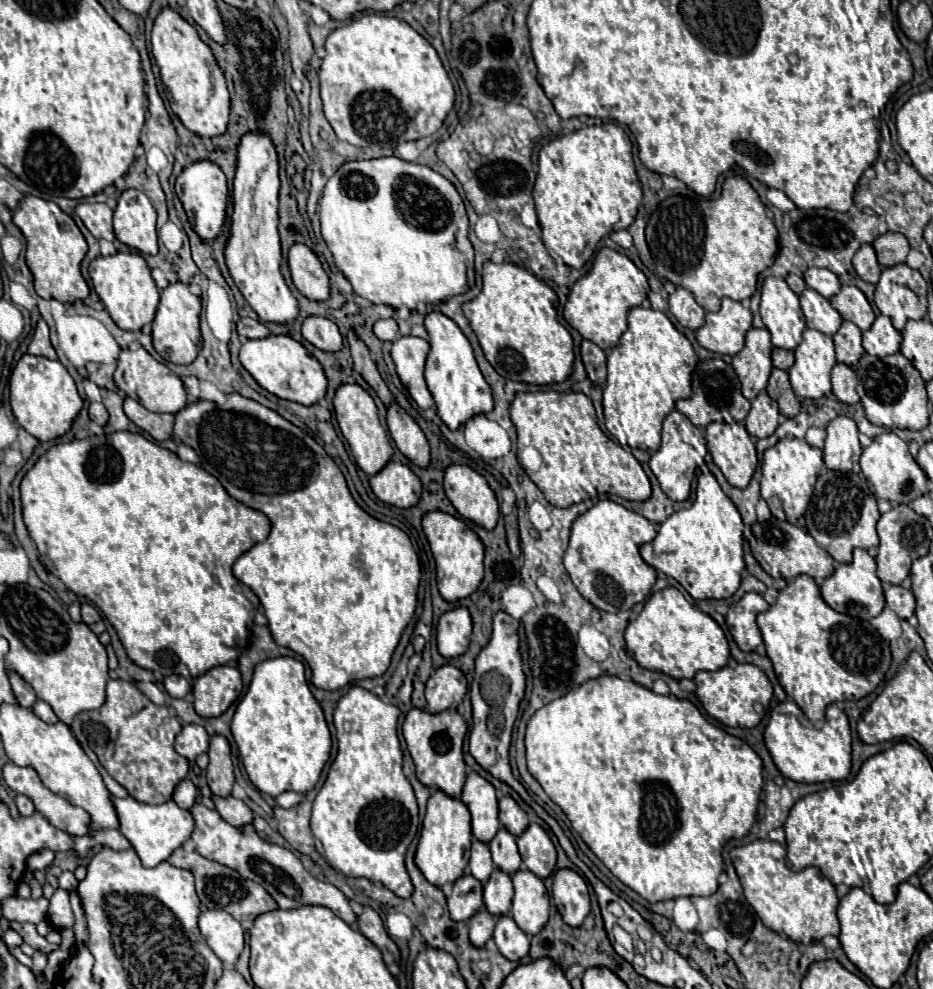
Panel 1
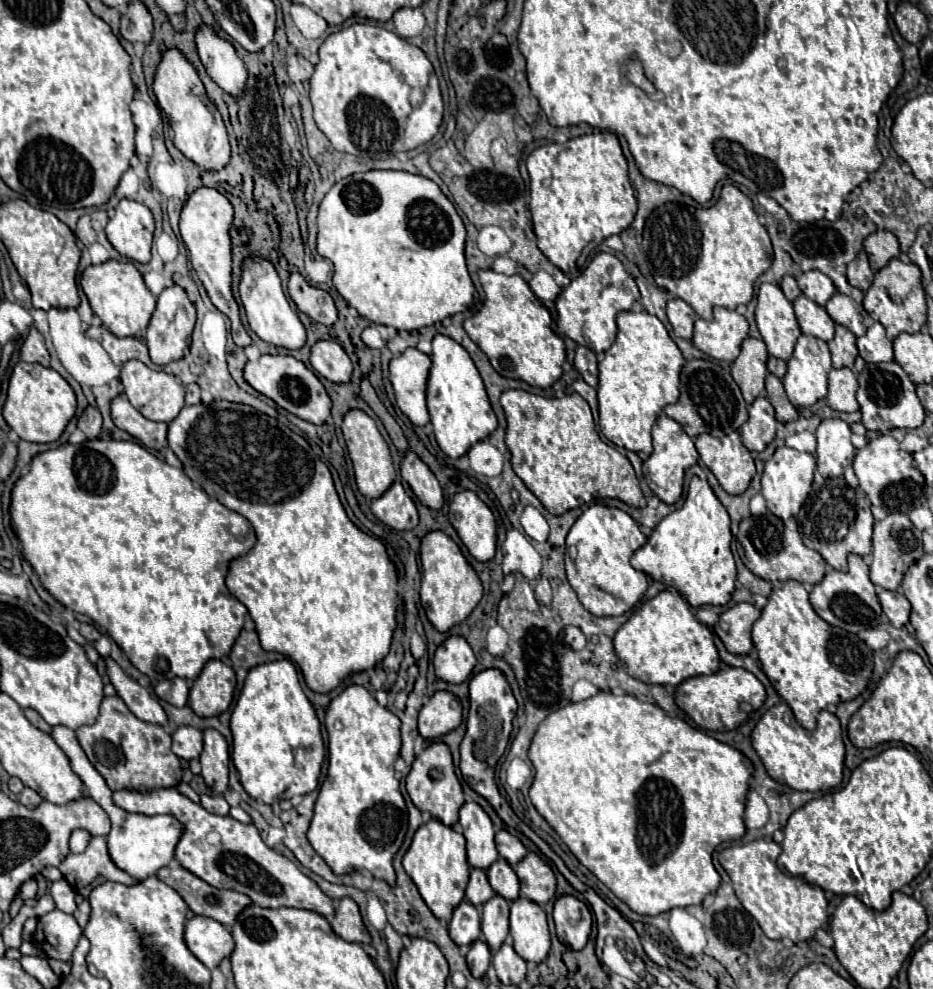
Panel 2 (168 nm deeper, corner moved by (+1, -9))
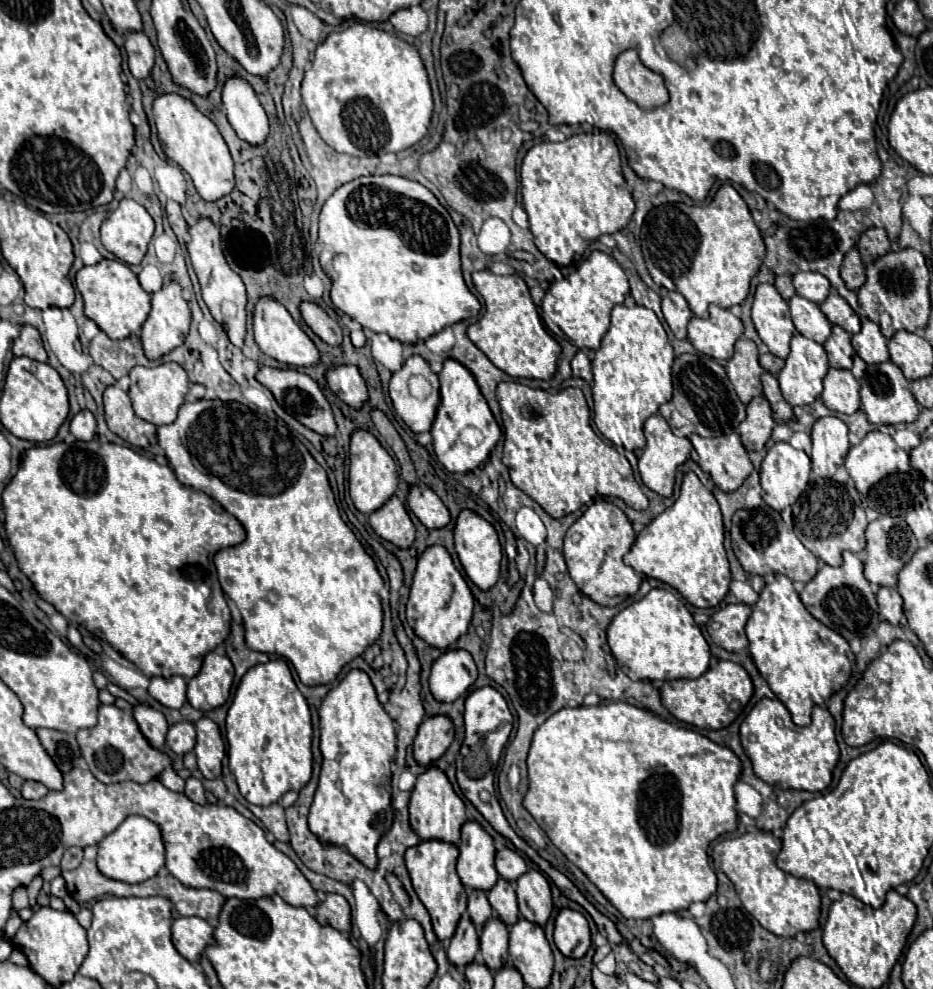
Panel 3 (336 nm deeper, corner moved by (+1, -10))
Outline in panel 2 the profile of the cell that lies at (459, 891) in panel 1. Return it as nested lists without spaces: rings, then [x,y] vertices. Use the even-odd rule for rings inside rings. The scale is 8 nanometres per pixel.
[[[467,899],[453,911],[453,917],[449,921],[449,935],[459,947],[467,947],[481,937],[479,909]]]

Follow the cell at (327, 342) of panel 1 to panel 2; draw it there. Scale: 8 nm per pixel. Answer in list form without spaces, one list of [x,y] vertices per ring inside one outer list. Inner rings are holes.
[[[317,341],[311,349],[311,365],[315,373],[333,381],[333,383],[349,383],[353,365],[343,347],[337,341]]]

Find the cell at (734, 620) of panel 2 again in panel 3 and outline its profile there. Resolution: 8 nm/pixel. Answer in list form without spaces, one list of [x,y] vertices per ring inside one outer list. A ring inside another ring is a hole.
[[[727,604],[711,616],[707,630],[713,642],[729,652],[741,652],[749,646],[745,636],[745,624],[751,616],[751,606],[747,604]]]

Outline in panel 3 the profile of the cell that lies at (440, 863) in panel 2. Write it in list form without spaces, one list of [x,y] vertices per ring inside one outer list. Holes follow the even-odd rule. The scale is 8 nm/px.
[[[423,840],[405,852],[405,864],[413,888],[423,906],[429,910],[433,920],[433,930],[439,936],[439,940],[447,940],[453,936],[461,914],[467,910],[467,890],[463,888],[463,882],[459,880],[459,874],[455,870],[457,856],[459,856],[457,846],[443,840]]]

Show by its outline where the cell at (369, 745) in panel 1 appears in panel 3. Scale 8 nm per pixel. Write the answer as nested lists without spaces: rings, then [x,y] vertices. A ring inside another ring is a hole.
[[[351,670],[319,706],[323,766],[309,812],[309,830],[323,846],[345,848],[353,858],[377,870],[377,844],[389,832],[395,810],[391,806],[391,760],[395,758],[393,720],[379,704],[375,688],[363,670]]]

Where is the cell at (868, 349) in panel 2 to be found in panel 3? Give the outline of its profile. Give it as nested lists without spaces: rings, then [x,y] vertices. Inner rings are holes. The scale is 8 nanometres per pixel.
[[[863,320],[861,332],[851,338],[855,352],[859,358],[863,358],[867,364],[879,364],[889,360],[889,350],[887,350],[887,338],[881,334],[879,324],[871,320]]]

